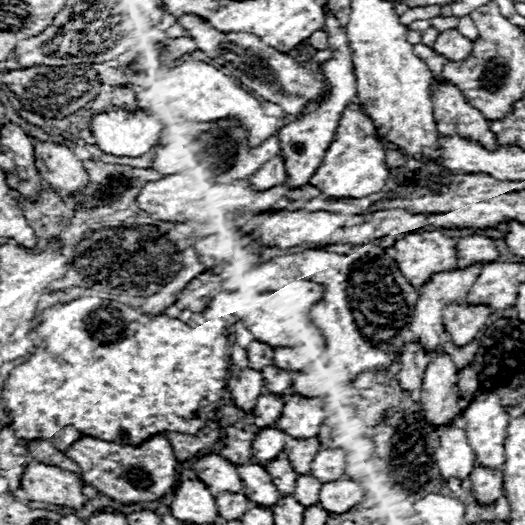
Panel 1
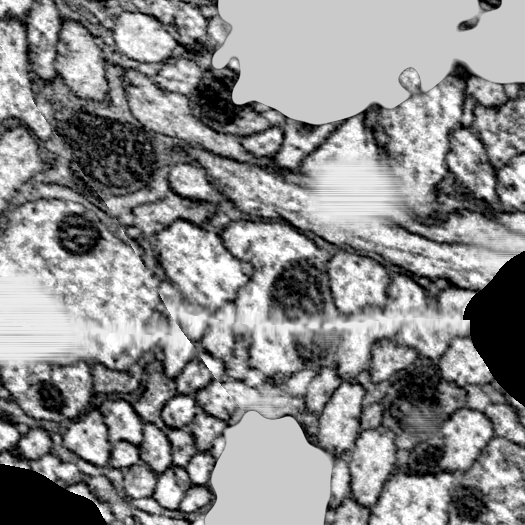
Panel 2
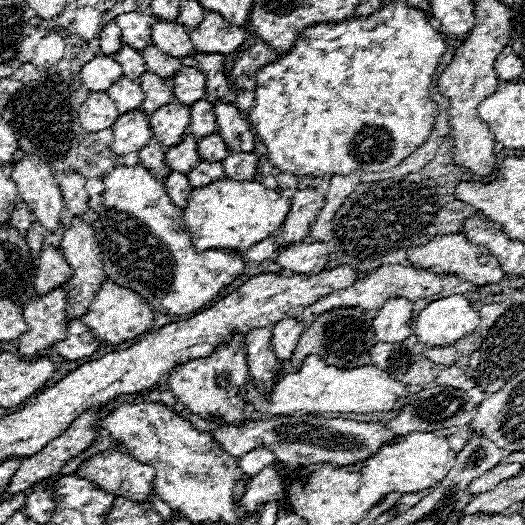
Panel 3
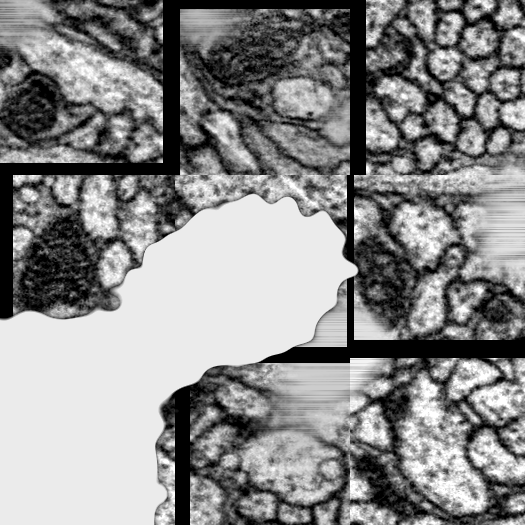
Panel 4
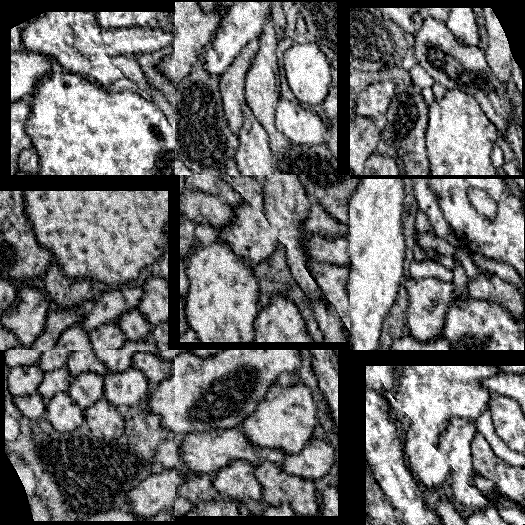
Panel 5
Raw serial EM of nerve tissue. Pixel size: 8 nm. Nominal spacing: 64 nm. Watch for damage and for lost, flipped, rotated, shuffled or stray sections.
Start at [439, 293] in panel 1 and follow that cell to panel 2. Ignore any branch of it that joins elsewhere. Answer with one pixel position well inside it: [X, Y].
[354, 351]

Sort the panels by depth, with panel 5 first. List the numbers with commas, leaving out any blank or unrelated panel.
5, 4, 3, 2, 1

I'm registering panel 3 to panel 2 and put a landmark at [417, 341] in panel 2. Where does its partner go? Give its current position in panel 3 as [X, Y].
[48, 308]

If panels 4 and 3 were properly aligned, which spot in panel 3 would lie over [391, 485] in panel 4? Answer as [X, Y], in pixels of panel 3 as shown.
[190, 399]

